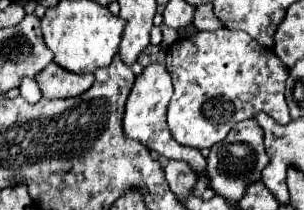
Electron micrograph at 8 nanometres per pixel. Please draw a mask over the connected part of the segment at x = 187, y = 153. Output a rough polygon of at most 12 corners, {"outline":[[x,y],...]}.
{"outline":[[152,63],[126,101],[124,133],[166,159],[208,175],[200,151],[166,125],[170,73]]}

